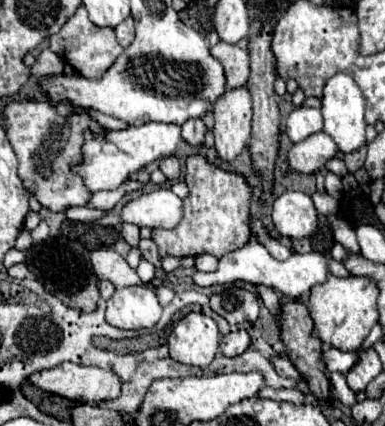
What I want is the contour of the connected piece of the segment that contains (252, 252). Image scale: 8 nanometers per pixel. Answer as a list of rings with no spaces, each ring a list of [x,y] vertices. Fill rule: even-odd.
[[[246,243],[244,247],[240,247],[238,251],[230,251],[224,257],[220,257],[220,267],[214,273],[196,273],[194,275],[194,283],[200,287],[210,287],[216,283],[232,283],[232,281],[248,281],[248,283],[264,283],[268,287],[278,289],[282,295],[288,297],[304,297],[308,295],[310,287],[324,283],[330,275],[330,267],[328,261],[322,253],[318,251],[310,251],[306,255],[298,255],[294,253],[290,259],[286,261],[276,261],[264,245],[260,243]]]

